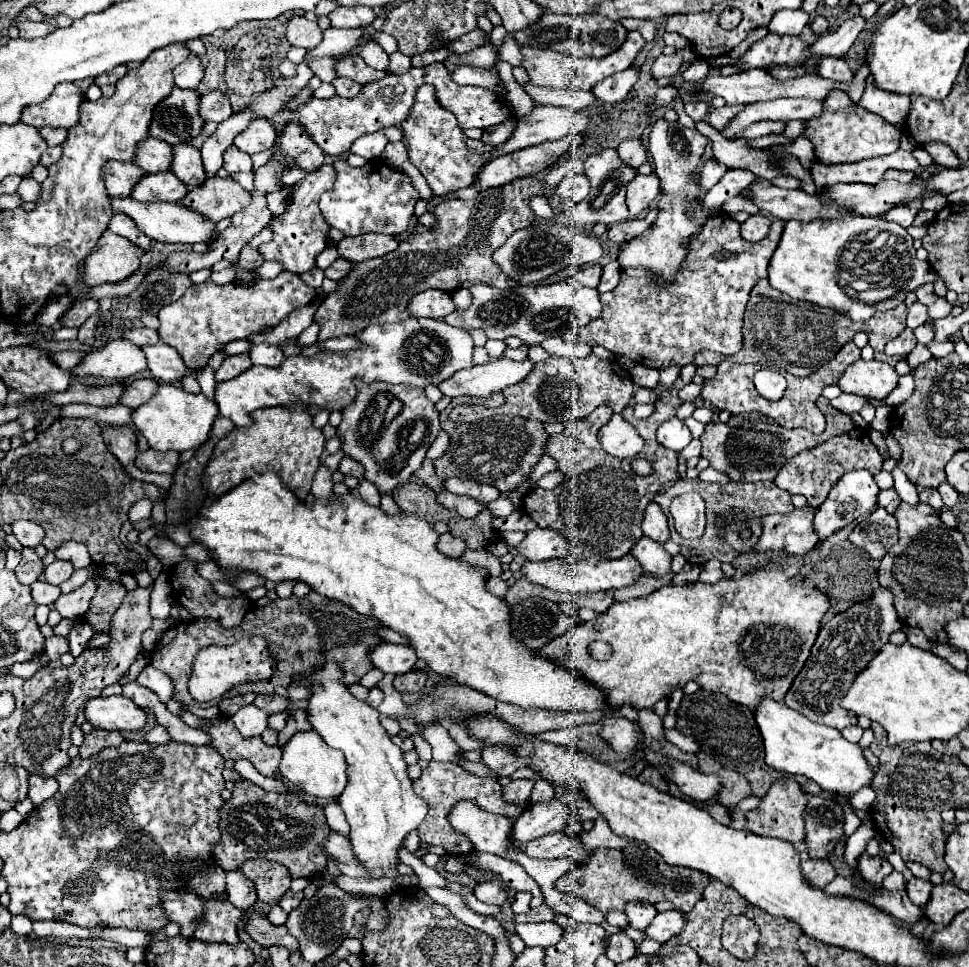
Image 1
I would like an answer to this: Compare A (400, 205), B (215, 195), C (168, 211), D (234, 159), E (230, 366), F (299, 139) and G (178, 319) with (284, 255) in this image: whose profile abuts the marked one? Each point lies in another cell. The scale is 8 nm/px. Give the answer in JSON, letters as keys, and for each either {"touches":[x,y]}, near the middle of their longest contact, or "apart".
{"A":{"touches":[323,193]},"B":"apart","C":"apart","D":"apart","E":"apart","F":{"touches":[316,169]},"G":{"touches":[292,272]}}

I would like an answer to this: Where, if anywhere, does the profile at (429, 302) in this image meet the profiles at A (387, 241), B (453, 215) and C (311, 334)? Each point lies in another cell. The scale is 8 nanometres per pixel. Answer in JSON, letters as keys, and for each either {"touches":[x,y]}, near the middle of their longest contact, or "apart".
{"A":"apart","B":{"touches":[422,291]},"C":"apart"}

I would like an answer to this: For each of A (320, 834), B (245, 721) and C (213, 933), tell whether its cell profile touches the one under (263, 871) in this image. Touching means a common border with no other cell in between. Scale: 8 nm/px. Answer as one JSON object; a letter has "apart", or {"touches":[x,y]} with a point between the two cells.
{"A":{"touches":[270,860]},"B":"apart","C":"apart"}

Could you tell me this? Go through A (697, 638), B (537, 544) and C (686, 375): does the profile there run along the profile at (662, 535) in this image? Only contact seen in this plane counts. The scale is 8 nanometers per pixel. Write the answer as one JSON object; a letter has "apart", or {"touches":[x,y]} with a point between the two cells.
{"A":"apart","B":"apart","C":"apart"}

